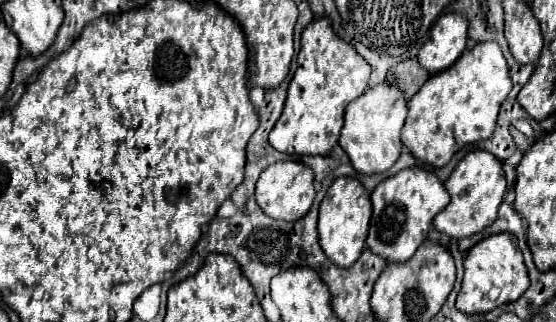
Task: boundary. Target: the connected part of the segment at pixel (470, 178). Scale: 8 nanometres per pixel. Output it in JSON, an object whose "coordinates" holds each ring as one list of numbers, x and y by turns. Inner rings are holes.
{"coordinates":[[474,150,468,152,458,166,454,168,454,172,450,174,450,178,444,182,446,192,450,194,450,204,434,218,434,228,454,240,472,236,480,230,484,230,486,226,490,226,496,220,498,214,498,206,504,200,504,192,506,192,506,178,504,178,504,170,502,170,502,162,492,156,486,150]]}

